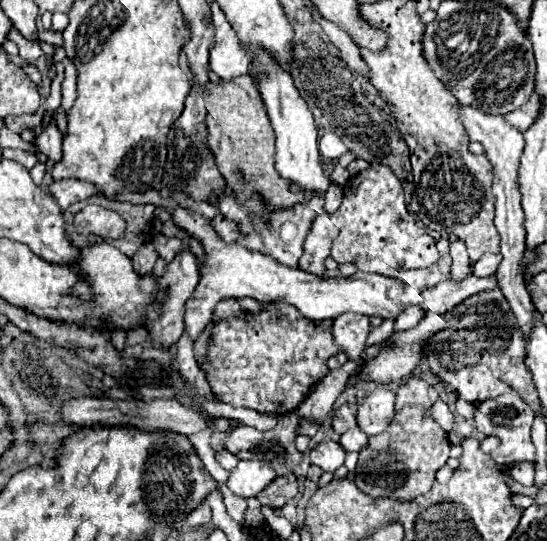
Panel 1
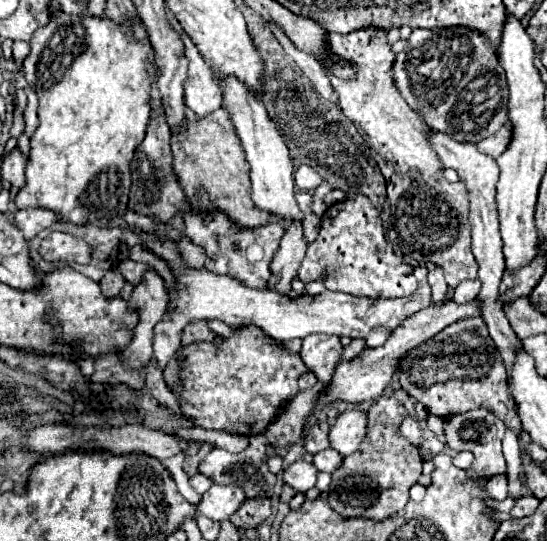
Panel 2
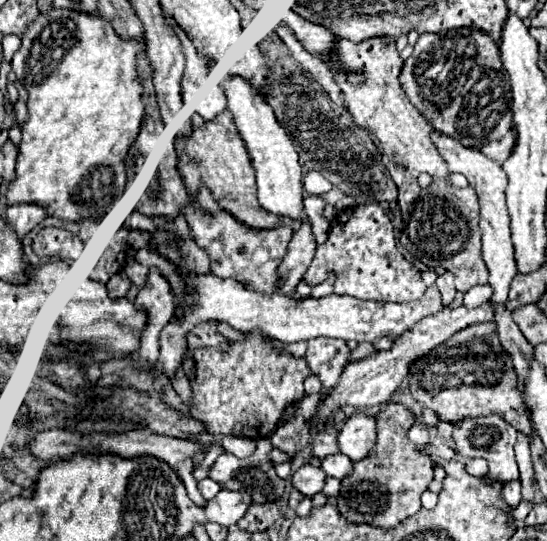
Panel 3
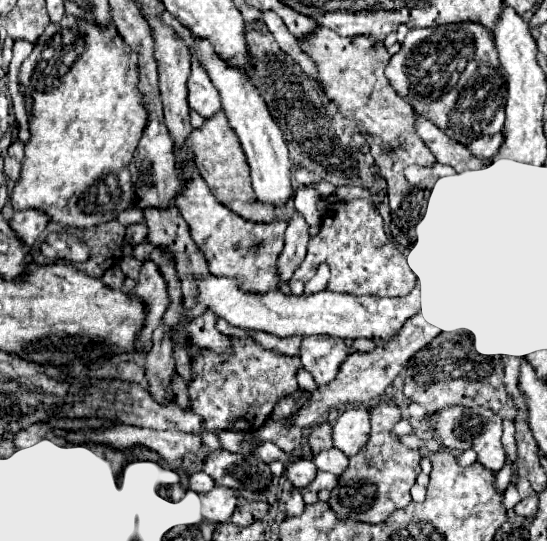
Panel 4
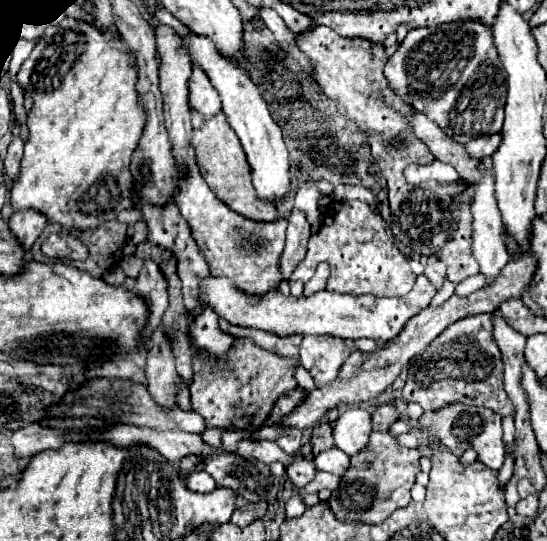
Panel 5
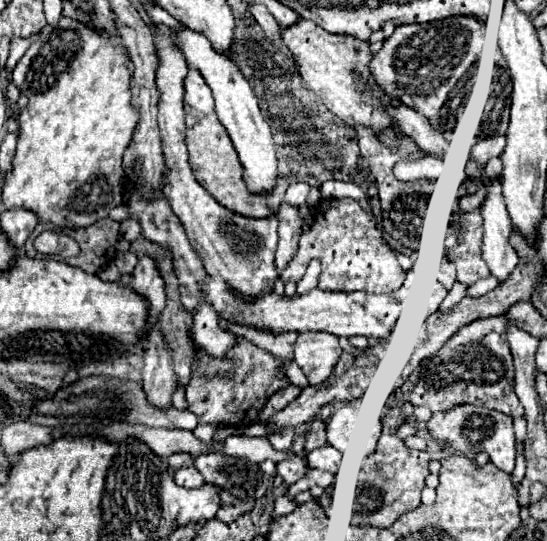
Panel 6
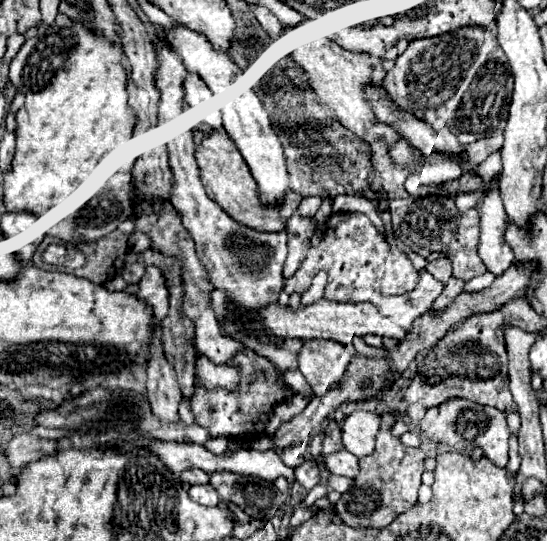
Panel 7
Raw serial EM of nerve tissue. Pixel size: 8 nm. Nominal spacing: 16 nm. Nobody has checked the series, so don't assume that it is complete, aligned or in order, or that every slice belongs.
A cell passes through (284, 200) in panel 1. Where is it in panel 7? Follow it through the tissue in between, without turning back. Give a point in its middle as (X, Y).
(223, 173)

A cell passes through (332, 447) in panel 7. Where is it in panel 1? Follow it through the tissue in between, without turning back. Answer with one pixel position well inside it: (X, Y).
(346, 416)

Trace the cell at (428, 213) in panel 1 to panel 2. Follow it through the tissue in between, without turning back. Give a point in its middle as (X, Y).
(429, 220)

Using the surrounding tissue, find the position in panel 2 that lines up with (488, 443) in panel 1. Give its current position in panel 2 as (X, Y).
(460, 459)

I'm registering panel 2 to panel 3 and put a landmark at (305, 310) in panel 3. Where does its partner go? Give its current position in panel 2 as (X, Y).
(299, 307)

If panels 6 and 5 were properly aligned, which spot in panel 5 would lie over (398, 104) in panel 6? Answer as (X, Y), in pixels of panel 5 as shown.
(409, 107)

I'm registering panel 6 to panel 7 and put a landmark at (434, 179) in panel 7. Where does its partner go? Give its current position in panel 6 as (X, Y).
(418, 175)

